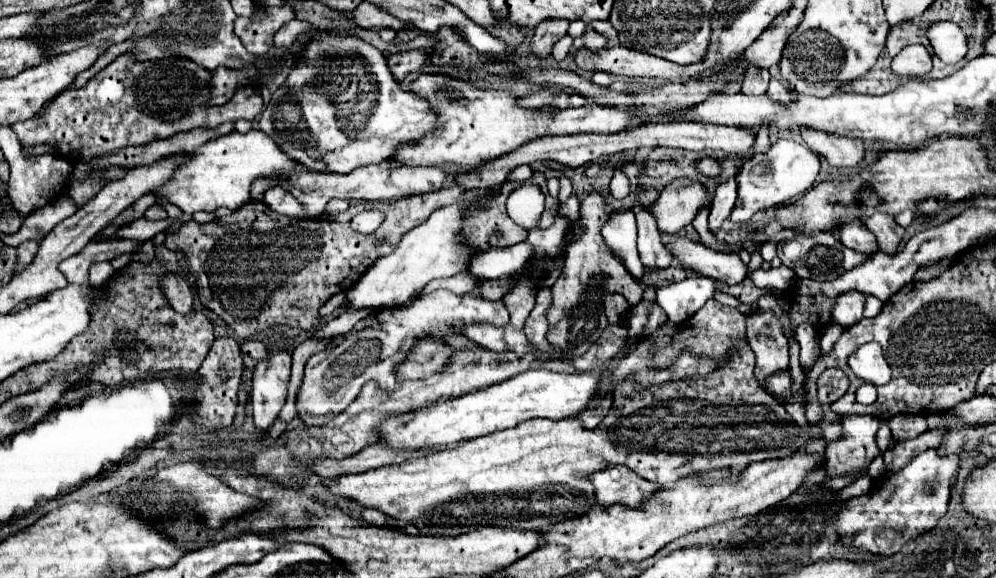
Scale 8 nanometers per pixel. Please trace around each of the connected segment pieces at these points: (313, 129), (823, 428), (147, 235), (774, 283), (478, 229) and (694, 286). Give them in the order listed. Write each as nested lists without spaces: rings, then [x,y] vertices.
[[[318,31],[316,35],[312,35],[310,39],[304,41],[304,47],[300,47],[300,55],[296,57],[296,63],[292,65],[286,81],[274,91],[274,97],[264,107],[264,111],[260,115],[260,121],[258,121],[258,127],[264,133],[268,133],[280,147],[284,147],[288,151],[288,155],[292,155],[292,159],[300,159],[300,163],[306,163],[308,169],[324,171],[324,173],[350,173],[352,169],[356,169],[360,165],[370,165],[370,163],[380,163],[380,161],[390,159],[396,143],[402,143],[402,141],[408,141],[408,139],[414,139],[414,137],[418,139],[420,135],[432,131],[436,127],[436,115],[428,109],[428,101],[426,99],[420,99],[420,97],[416,97],[412,93],[406,93],[400,87],[400,83],[390,73],[390,67],[388,67],[388,61],[384,57],[384,53],[378,51],[374,45],[366,43],[364,39],[360,39],[360,37],[352,35],[352,33],[338,35],[336,31]]]
[[[826,417],[820,423],[816,423],[814,427],[820,429],[820,433],[826,441],[832,441],[832,439],[836,439],[836,435],[840,435],[840,425],[836,421],[828,421]]]
[[[142,217],[131,224],[121,227],[116,232],[116,237],[146,241],[152,239],[157,233],[165,231],[174,221],[175,219],[170,217],[158,221],[150,221]]]
[[[786,265],[778,267],[778,269],[756,269],[756,271],[748,271],[746,275],[756,287],[772,287],[772,289],[780,289],[780,291],[788,291],[788,287],[792,287],[794,281],[794,271],[788,269]]]
[[[504,183],[500,187],[500,191],[488,203],[484,203],[484,207],[468,209],[468,219],[464,221],[462,235],[464,235],[464,241],[468,245],[472,245],[474,251],[488,251],[488,247],[512,247],[528,237],[528,231],[524,227],[516,225],[506,212],[506,199],[516,187],[518,187],[518,183]]]
[[[690,275],[684,281],[656,287],[656,301],[666,311],[670,321],[684,323],[716,293],[720,293],[716,279]]]

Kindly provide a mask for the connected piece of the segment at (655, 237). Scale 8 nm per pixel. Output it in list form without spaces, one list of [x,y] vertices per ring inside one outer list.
[[[636,203],[632,207],[638,223],[638,253],[648,269],[658,269],[658,267],[670,267],[674,259],[664,251],[664,243],[656,225],[654,215],[648,211],[648,207]]]

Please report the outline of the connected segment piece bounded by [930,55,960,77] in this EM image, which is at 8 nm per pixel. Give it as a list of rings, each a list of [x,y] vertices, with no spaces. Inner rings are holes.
[[[934,55],[934,69],[932,69],[932,77],[946,77],[952,75],[956,69],[960,69],[960,65],[944,65],[936,55]]]

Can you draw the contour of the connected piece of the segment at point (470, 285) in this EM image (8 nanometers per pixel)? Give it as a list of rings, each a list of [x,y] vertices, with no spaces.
[[[469,271],[458,273],[450,278],[434,279],[424,291],[434,291],[434,289],[446,289],[458,295],[465,295],[474,289],[477,280]]]

